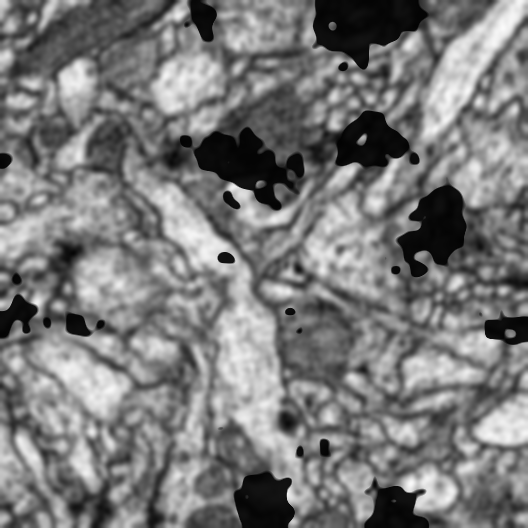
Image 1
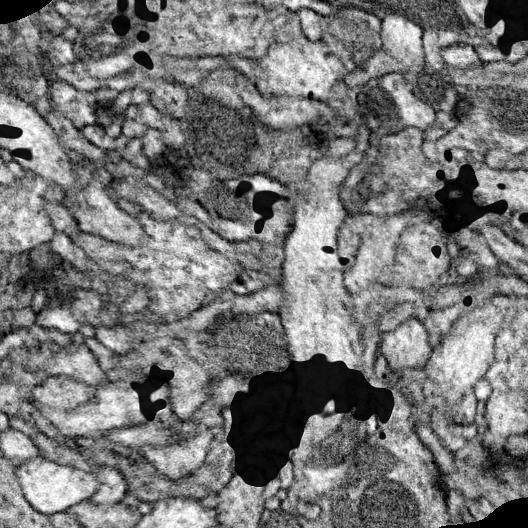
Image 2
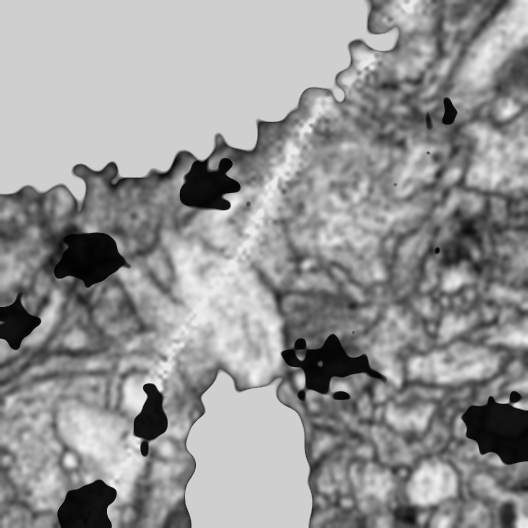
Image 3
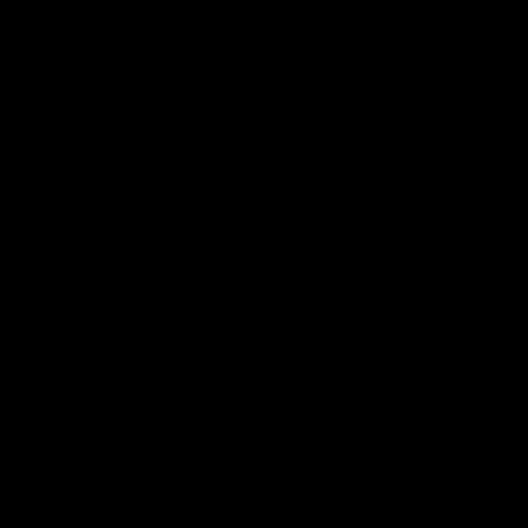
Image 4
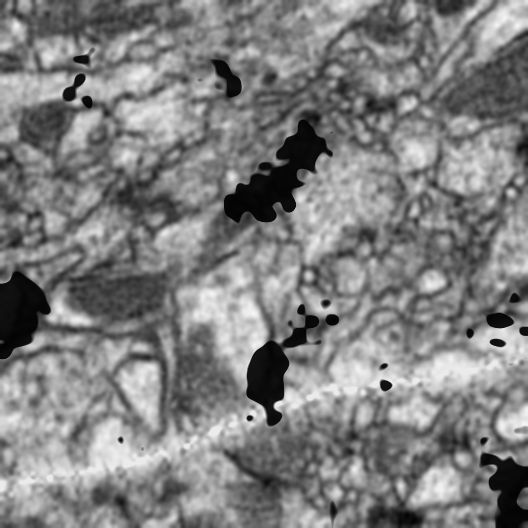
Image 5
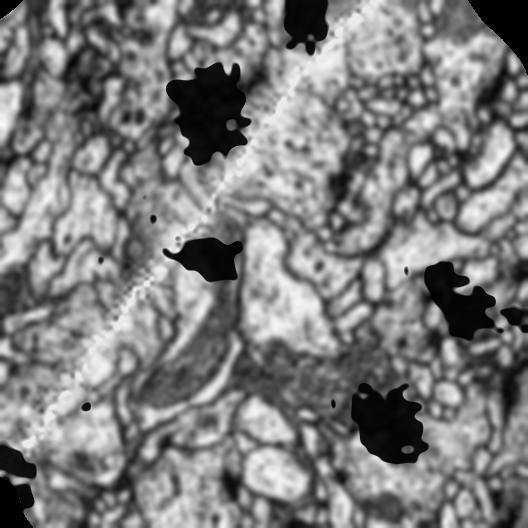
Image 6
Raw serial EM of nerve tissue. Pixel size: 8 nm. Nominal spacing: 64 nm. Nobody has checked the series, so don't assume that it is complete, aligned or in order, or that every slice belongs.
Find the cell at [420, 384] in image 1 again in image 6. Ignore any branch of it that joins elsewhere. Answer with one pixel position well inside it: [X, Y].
[478, 211]

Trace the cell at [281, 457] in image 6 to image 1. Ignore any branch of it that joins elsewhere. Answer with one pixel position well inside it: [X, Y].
[98, 385]

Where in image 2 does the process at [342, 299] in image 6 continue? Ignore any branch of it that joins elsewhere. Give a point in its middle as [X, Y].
[254, 347]

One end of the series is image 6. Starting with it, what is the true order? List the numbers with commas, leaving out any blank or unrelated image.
6, 5, 3, 2, 1

